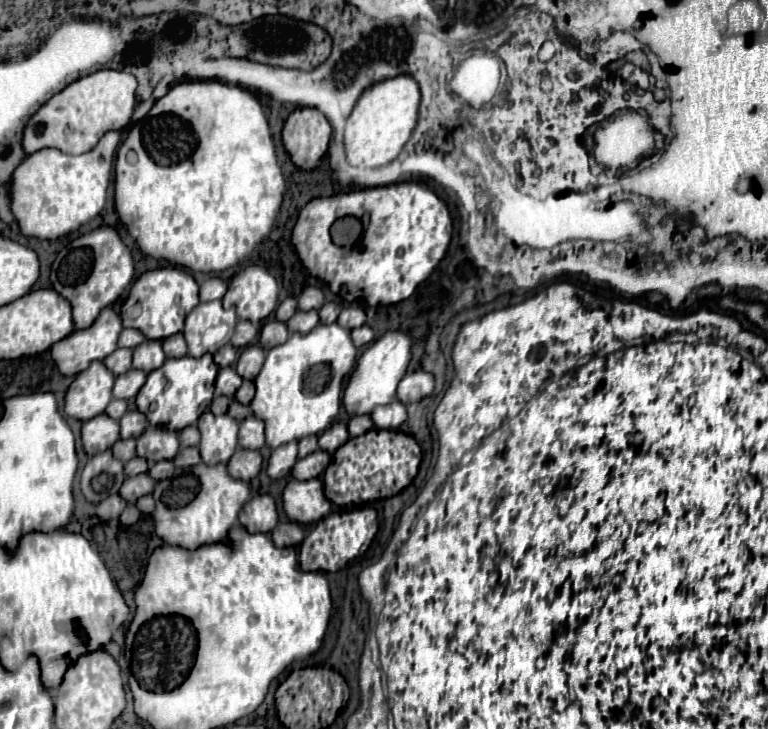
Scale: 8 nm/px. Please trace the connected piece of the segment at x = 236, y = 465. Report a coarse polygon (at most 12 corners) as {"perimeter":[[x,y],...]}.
{"perimeter":[[238,448],[228,462],[228,474],[238,480],[258,476],[262,456]]}

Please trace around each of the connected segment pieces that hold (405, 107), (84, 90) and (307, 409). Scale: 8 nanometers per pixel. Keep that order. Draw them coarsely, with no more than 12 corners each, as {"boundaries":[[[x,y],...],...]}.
{"boundaries":[[[412,76],[370,86],[344,130],[352,166],[392,162],[418,118]],[[98,70],[28,120],[24,152],[92,150],[122,130],[136,78]],[[318,324],[272,348],[250,408],[278,448],[320,434],[358,350]]]}

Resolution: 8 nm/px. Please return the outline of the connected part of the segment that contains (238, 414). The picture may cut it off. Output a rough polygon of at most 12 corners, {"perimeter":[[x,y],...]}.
{"perimeter":[[230,404],[228,414],[238,422],[252,416],[250,408],[238,404]]}

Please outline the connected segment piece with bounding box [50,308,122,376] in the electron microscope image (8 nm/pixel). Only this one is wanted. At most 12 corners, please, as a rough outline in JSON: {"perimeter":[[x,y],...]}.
{"perimeter":[[104,308],[86,330],[50,348],[64,376],[116,350],[120,316]]}

